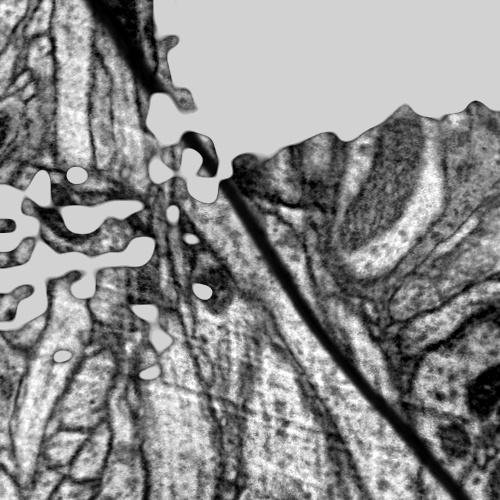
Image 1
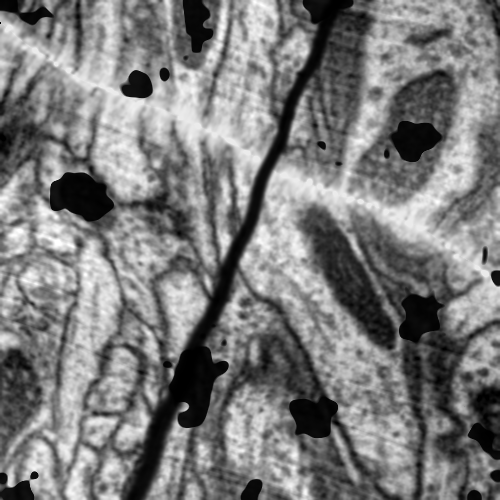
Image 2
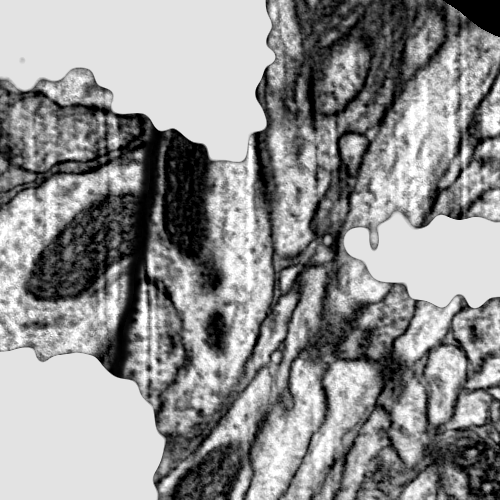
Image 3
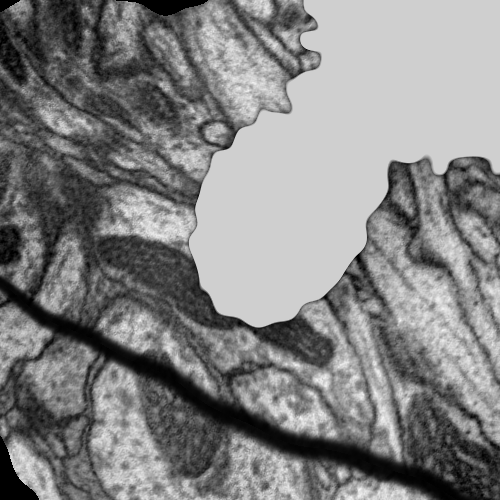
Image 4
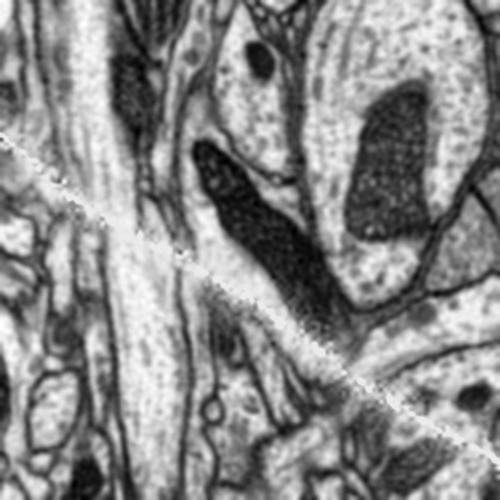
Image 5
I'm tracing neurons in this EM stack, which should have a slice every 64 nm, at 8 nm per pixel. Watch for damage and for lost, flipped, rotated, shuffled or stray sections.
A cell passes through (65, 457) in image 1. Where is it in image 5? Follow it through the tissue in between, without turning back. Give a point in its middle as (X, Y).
(41, 463)

